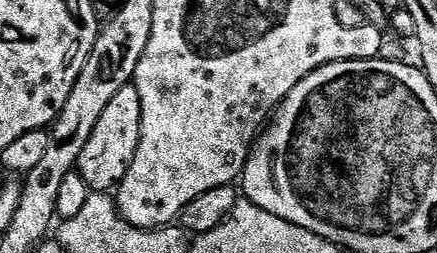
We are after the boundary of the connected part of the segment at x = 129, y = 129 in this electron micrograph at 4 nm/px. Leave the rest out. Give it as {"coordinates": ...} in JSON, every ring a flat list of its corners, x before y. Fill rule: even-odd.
{"coordinates":[[132,85,120,89,120,93,116,93,116,97,112,97,111,103,104,108,100,121,96,121,96,129,92,129,92,137,88,137,88,145,84,145,84,153,80,153,76,170,80,177,84,177,91,192,113,192,126,176,132,157,136,157,136,145,140,145,141,120,138,90]]}

